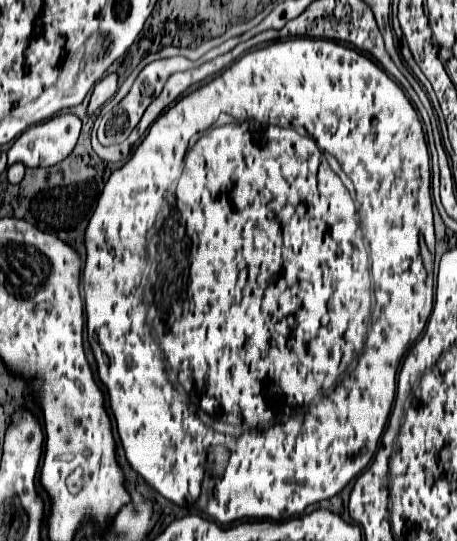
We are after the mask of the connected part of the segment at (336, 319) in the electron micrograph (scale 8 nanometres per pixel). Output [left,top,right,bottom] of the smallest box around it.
[83,37,435,523]

